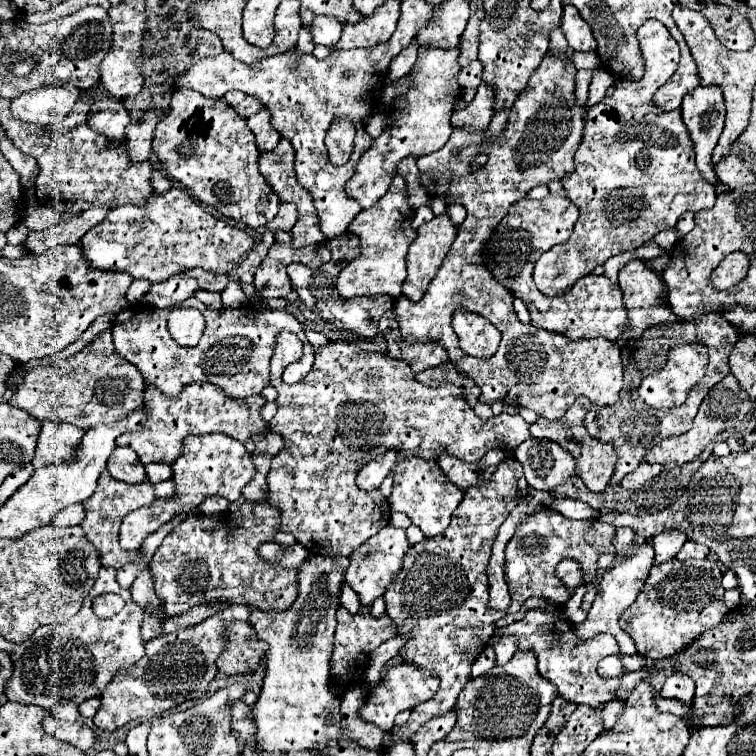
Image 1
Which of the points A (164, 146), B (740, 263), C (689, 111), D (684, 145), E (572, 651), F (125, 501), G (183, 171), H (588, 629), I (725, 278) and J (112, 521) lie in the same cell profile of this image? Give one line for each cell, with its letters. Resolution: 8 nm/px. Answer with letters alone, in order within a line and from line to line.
A G
B I
C
D
E
F J
H

